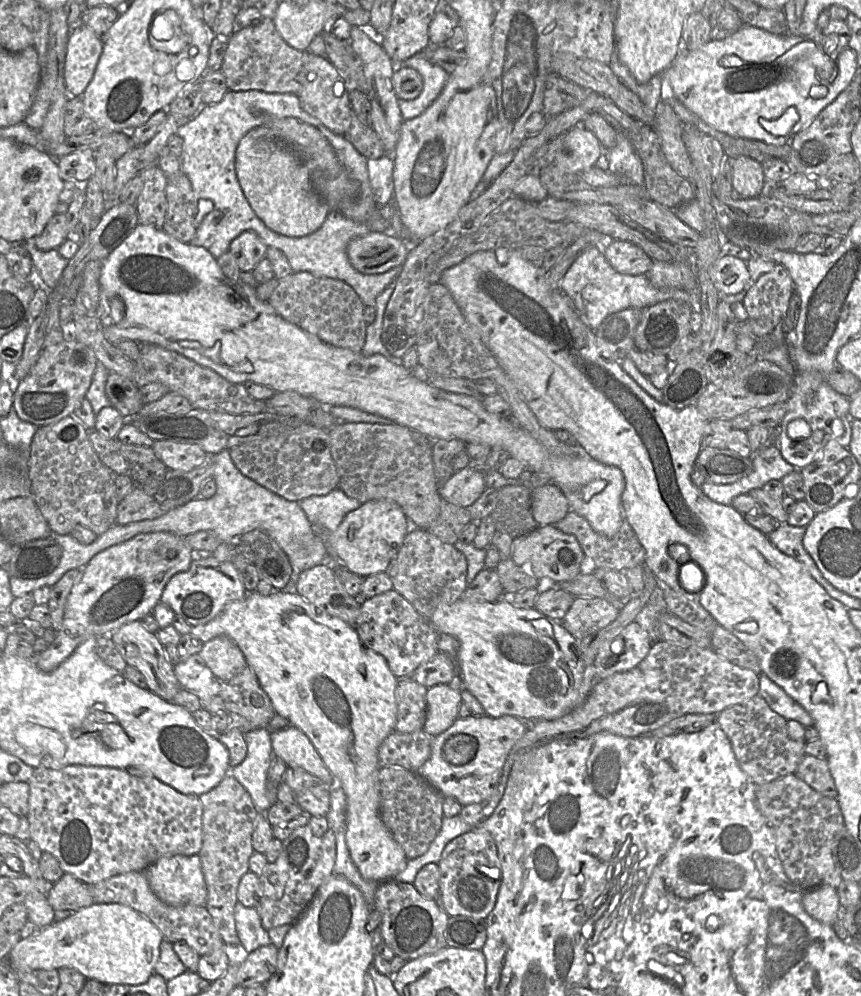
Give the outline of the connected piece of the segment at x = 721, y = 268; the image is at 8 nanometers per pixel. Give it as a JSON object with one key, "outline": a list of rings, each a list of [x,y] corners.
{"outline":[[[721,255],[717,259],[713,282],[719,292],[727,295],[747,291],[752,284],[746,262],[731,255]]]}

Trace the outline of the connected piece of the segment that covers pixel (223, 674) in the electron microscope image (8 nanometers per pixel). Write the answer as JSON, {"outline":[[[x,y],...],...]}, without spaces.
{"outline":[[[226,635],[216,636],[203,643],[199,654],[219,681],[232,679],[247,666],[241,649]]]}

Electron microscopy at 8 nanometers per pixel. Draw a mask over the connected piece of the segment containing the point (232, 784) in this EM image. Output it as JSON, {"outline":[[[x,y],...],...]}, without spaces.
{"outline":[[[229,773],[210,791],[199,796],[202,807],[203,842],[199,852],[202,870],[207,886],[206,907],[219,930],[225,944],[232,954],[238,954],[244,948],[237,934],[234,910],[238,902],[238,887],[242,877],[249,871],[249,859],[254,853],[252,835],[260,815],[247,790]]]}

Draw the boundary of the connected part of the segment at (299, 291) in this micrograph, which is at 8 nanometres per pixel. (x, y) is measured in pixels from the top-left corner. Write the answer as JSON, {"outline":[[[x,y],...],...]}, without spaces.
{"outline":[[[305,270],[292,271],[277,280],[278,285],[267,301],[283,319],[327,344],[357,353],[363,351],[369,324],[364,314],[365,305],[350,285]]]}

